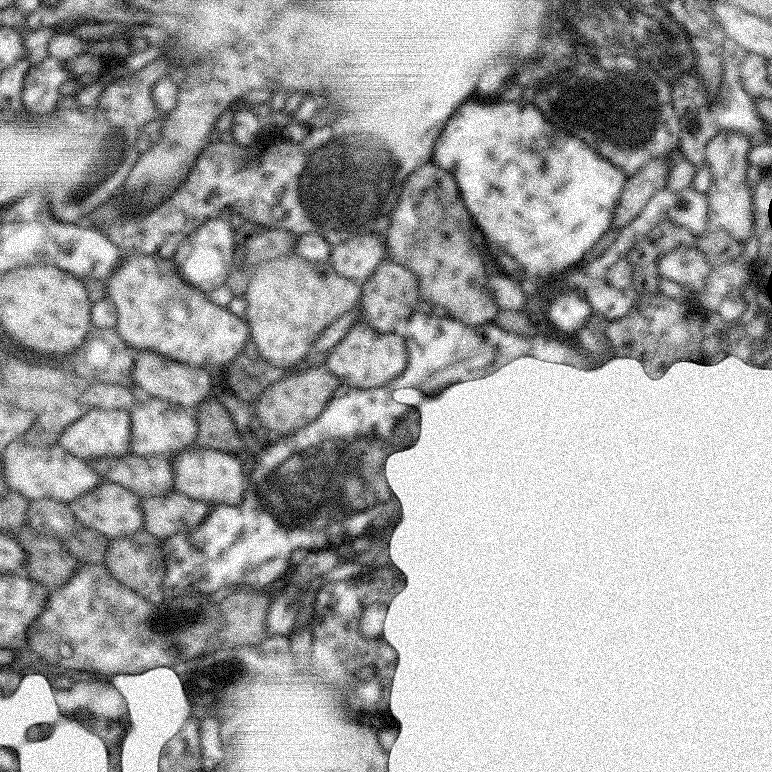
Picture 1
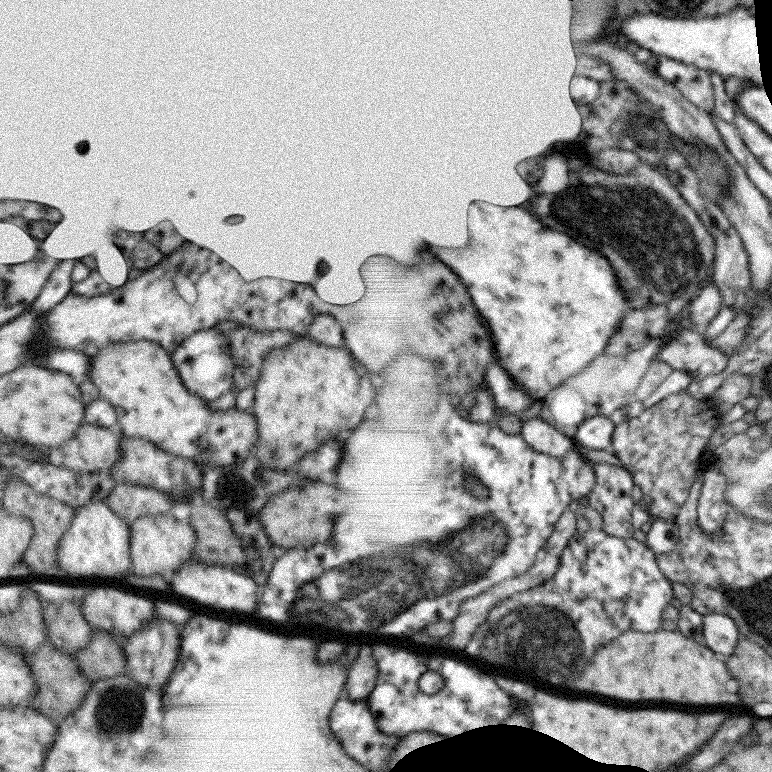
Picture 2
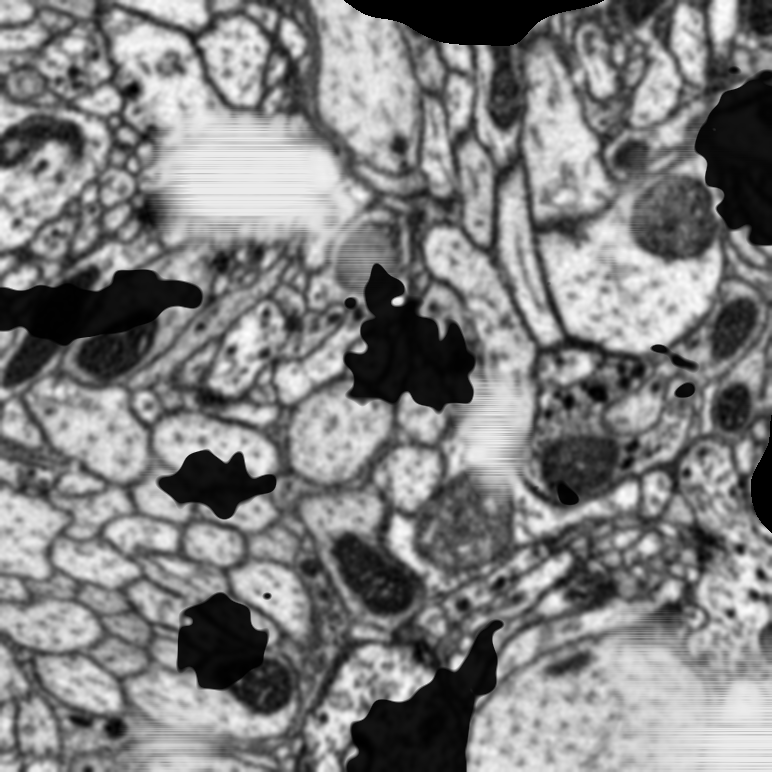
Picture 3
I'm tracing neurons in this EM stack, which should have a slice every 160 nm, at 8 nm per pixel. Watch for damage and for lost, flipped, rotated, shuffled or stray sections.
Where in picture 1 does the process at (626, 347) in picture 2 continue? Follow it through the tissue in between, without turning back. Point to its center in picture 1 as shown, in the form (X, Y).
(639, 189)

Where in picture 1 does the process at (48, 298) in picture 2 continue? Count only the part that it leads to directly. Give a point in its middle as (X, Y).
(31, 236)

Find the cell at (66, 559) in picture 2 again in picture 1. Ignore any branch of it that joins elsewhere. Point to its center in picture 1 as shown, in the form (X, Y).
(103, 433)

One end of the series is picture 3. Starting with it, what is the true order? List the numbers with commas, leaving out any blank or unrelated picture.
3, 1, 2

